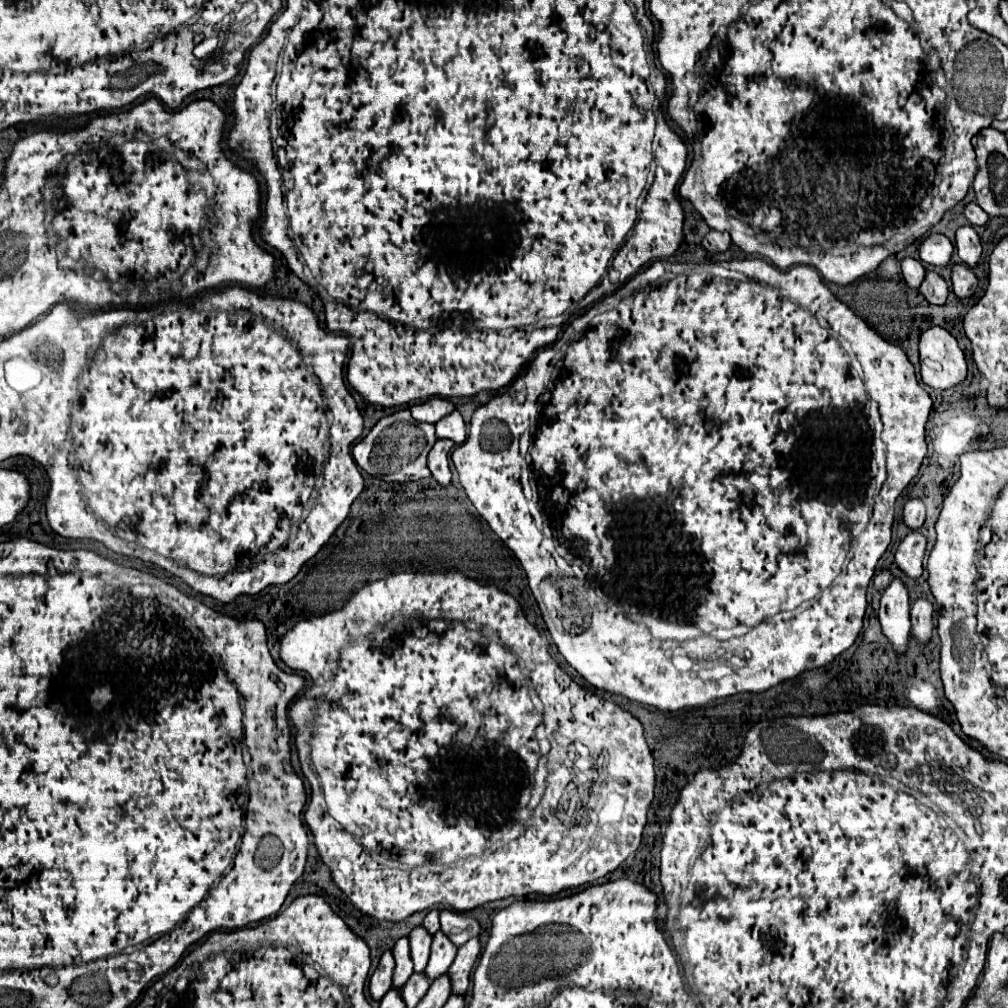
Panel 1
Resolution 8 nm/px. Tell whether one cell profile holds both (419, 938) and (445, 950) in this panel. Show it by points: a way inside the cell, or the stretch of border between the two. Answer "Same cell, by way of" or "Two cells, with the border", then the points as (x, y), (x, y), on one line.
Two cells, with the border (424, 973), (424, 970), (426, 969), (430, 957), (431, 943), (433, 937)

